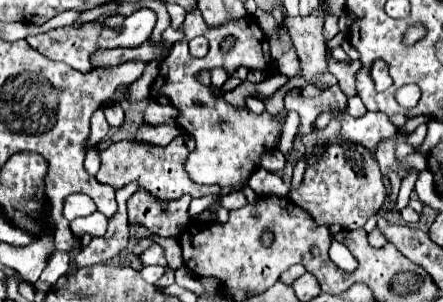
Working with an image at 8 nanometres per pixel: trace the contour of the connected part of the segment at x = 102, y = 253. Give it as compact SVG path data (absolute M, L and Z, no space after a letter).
M129 183L129 185L125 185L123 189L117 191L119 209L117 209L115 217L109 219L107 233L103 237L91 239L91 243L75 255L77 267L85 267L85 265L91 265L91 263L105 263L105 261L113 259L115 255L119 255L123 249L127 249L127 243L129 243L127 199L137 191L137 187L139 187L137 183Z

